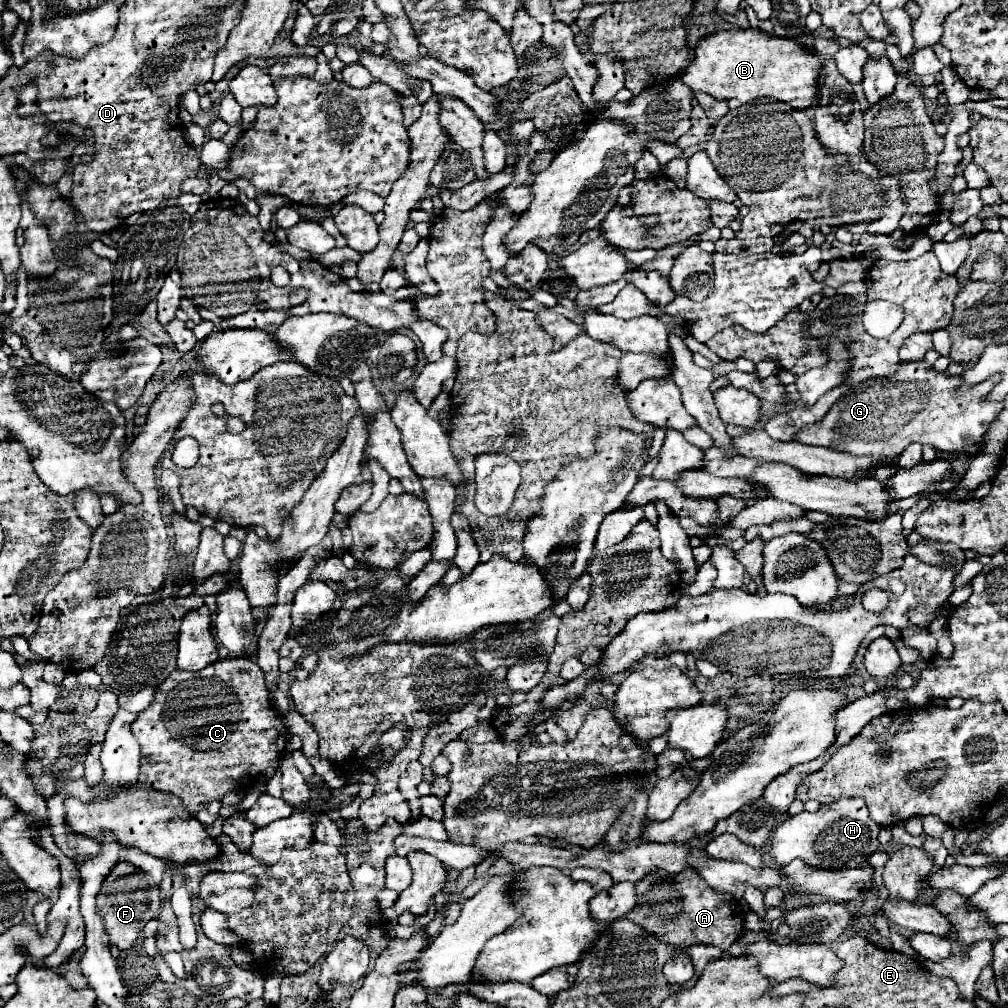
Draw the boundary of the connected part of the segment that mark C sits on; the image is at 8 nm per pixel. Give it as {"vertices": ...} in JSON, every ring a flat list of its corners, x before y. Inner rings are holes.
{"vertices":[[226,658,200,672,174,670,154,692,146,710,132,722,132,732,142,748,140,786,148,790,176,794,196,816,198,806,222,800,230,792,246,790,268,768,278,768,288,744,288,730,280,714,272,710,270,692,266,694,264,672,250,658]]}

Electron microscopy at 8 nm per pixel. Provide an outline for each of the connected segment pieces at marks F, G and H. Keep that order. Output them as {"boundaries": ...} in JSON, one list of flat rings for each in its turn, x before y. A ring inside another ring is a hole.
{"boundaries":[[[120,862,116,866,116,870,112,870,110,878,106,878,106,882,104,882,102,890,100,890,98,910,100,910,102,918,104,918,104,926,106,926,108,934,110,934,110,944,116,946,118,950,128,950,136,942,136,938,138,938,140,930,146,926,146,922,158,916,160,906,162,906,162,894,156,890,156,886,154,888,146,888,146,890,116,892,120,878,128,878,128,876,138,874,138,872,140,872,140,868,136,868,134,864]],[[908,362,902,364,892,376,884,378,868,378,864,382,850,382,848,392,830,408,830,412,816,424,800,430,796,434,796,442,812,444,812,446,824,446,832,448,836,452,850,452,854,456,874,456,876,460,888,460,894,462,908,444,930,444,942,452,956,454,960,450,966,450,970,454,978,454,984,444,984,436,990,428,990,424,998,418,998,414,1004,410,1004,402,990,402,988,394,992,388,1000,382,1000,374,990,376,988,380,974,384,968,392,958,392,958,386,962,386,962,376,948,376,946,372,936,372,932,366,924,362],[964,434,970,434,974,438,972,444,964,442]],[[842,798,828,806,820,806,818,812,800,812,788,818,772,832,770,854,776,864,784,866,794,858,802,858,814,868,860,868,868,864,870,854,878,850,876,836,880,826,868,816,868,806,864,798]]]}

